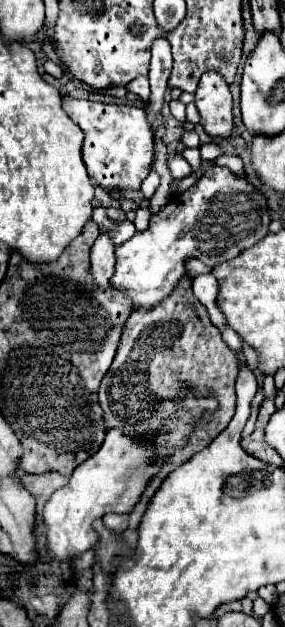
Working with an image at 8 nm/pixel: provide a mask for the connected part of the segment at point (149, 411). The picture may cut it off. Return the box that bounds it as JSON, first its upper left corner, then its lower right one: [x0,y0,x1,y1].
[97,275,237,529]

